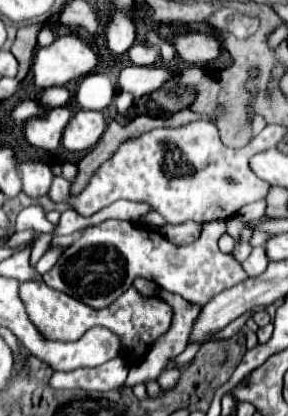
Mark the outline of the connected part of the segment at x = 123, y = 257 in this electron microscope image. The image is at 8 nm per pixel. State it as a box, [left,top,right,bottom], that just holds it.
[42,219,248,309]

